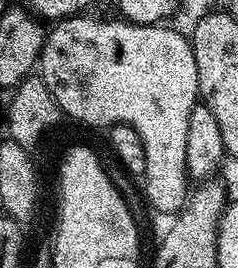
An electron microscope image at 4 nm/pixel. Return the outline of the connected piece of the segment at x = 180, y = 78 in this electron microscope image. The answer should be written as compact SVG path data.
M73 16L63 18L61 21L55 21L52 28L46 36L46 43L42 45L42 55L38 57L37 69L40 71L42 83L52 92L56 104L62 110L63 115L68 119L75 118L78 122L83 122L86 126L103 126L109 128L112 126L131 126L140 132L140 140L144 140L144 156L146 157L146 172L144 181L144 197L147 203L156 211L174 210L181 211L188 198L188 175L186 173L186 149L188 148L188 116L192 116L192 108L199 105L200 95L198 93L198 69L196 68L196 56L190 47L190 39L184 33L173 30L170 24L157 24L145 26L144 24L127 22L121 16L114 18L84 18L86 16Z

